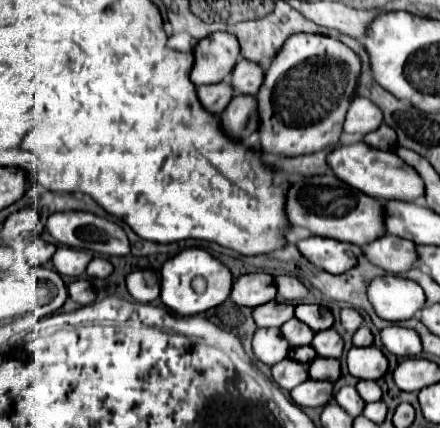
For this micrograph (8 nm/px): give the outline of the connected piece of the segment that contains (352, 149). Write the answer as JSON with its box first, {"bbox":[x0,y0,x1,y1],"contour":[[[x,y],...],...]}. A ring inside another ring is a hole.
{"bbox":[328,142,424,202],"contour":[[[364,142],[338,144],[328,156],[328,164],[340,180],[352,184],[352,188],[378,198],[378,200],[402,200],[402,202],[422,202],[424,200],[424,180],[420,174],[406,164],[396,152],[382,152]]]}

